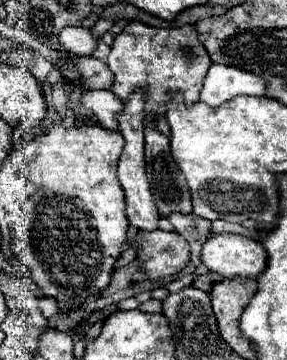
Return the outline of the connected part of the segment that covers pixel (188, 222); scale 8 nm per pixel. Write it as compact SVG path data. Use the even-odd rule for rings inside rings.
M172 213L168 215L170 223L174 225L174 229L190 243L192 247L192 255L190 261L194 265L200 263L200 251L202 251L202 243L210 237L210 221L196 217L196 215L182 215L182 213Z

